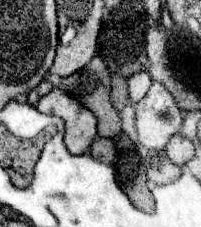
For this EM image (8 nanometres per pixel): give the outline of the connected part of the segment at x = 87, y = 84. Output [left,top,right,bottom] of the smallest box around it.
[61,55,121,137]

